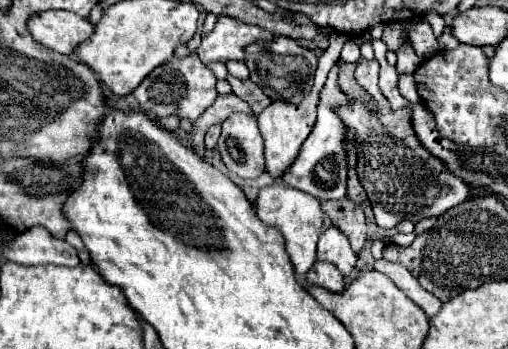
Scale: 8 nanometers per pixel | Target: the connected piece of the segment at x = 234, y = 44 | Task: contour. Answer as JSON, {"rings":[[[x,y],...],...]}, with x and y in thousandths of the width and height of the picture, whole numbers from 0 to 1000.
{"rings":[[[431,49],[423,83],[400,106],[388,158],[400,181],[411,175],[443,175],[443,169],[467,169],[478,175],[478,140],[498,117],[533,117],[537,95],[506,77],[486,72],[478,60],[455,54],[455,49]]]}

